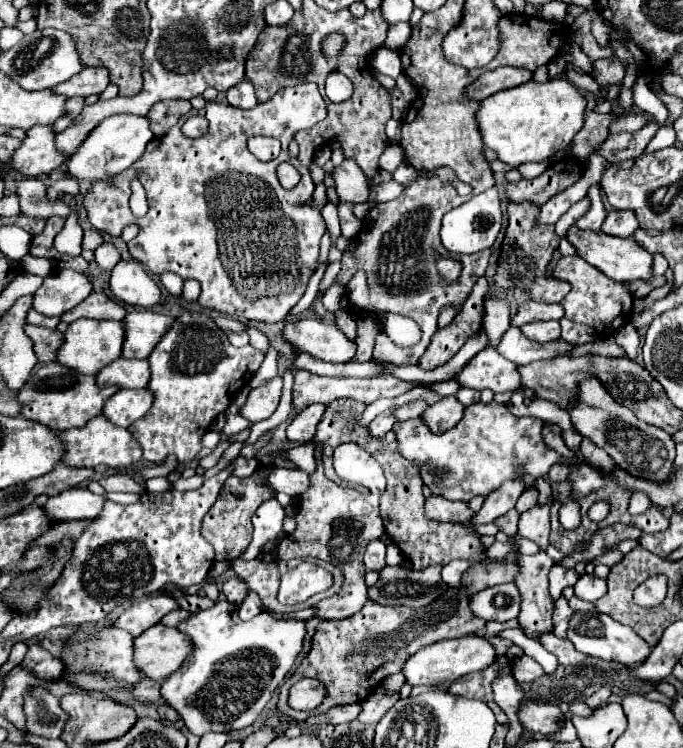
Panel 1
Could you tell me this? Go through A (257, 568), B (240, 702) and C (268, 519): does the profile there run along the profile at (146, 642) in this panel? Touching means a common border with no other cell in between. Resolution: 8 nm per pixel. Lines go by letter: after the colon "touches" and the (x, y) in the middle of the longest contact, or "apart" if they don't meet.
A: apart
B: touches (185, 658)
C: apart

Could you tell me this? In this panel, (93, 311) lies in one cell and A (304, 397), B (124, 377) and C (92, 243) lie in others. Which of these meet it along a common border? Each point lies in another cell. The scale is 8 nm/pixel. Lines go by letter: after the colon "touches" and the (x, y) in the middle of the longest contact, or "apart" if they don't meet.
A: apart
B: apart
C: apart

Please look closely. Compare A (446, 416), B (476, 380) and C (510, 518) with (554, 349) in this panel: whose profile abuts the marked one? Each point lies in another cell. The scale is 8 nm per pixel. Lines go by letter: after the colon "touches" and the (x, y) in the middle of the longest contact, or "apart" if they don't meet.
A: apart
B: touches (504, 357)
C: apart

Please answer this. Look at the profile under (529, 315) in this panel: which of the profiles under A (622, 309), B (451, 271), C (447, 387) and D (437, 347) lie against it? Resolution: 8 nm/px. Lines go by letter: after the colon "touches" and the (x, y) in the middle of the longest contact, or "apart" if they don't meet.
A: touches (562, 309)
B: apart
C: apart
D: apart

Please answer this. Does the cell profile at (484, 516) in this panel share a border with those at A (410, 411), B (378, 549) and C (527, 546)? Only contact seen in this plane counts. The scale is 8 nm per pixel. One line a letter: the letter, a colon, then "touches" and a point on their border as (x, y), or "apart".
A: apart
B: apart
C: apart

